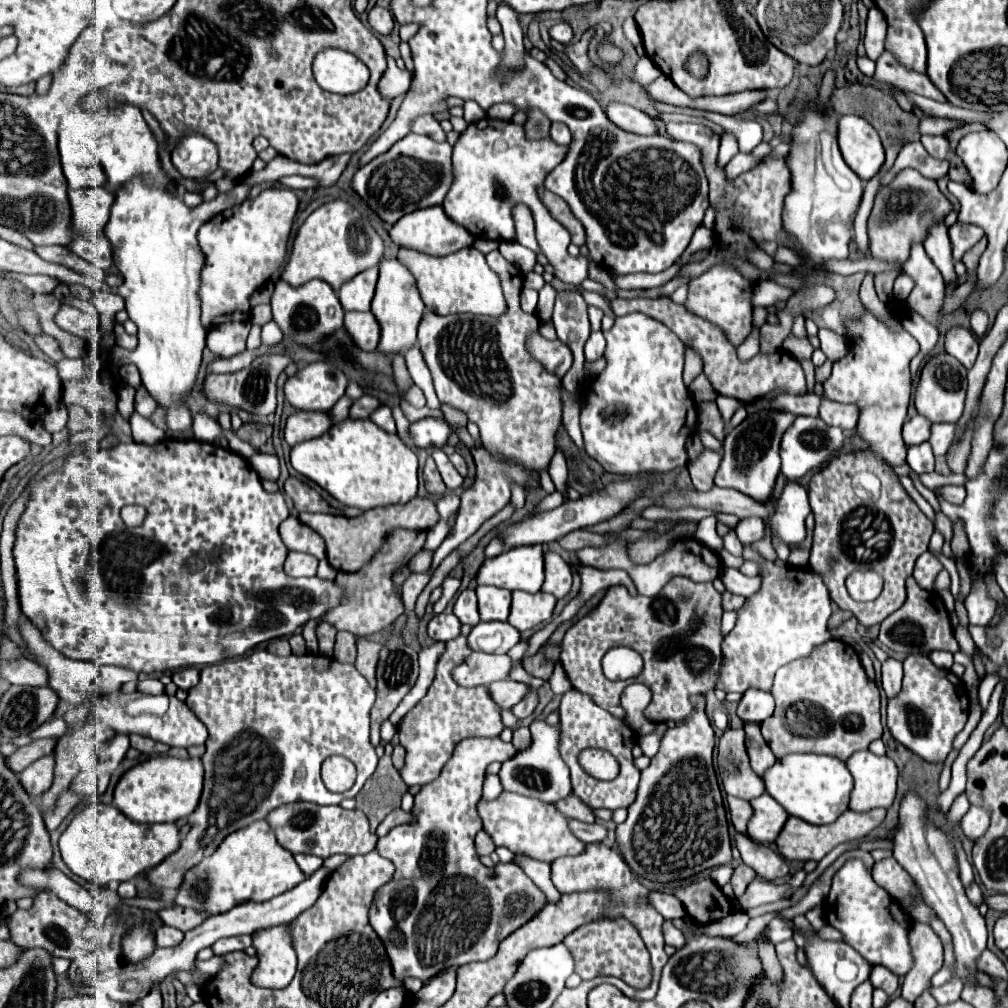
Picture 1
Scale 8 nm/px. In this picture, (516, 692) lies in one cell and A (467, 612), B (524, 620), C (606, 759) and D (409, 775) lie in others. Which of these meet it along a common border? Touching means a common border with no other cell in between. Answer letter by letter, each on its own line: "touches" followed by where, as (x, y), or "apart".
A: apart
B: apart
C: apart
D: touches (493, 699)

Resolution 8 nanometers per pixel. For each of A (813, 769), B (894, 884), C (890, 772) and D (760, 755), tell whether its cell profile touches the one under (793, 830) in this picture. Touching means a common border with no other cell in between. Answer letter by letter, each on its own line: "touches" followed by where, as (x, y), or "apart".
A: touches (817, 824)
B: apart
C: touches (868, 809)
D: apart

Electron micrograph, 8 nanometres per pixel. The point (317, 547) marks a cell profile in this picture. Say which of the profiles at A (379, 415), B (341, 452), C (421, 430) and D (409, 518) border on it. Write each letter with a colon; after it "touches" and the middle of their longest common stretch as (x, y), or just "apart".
A: apart
B: apart
C: apart
D: touches (315, 531)

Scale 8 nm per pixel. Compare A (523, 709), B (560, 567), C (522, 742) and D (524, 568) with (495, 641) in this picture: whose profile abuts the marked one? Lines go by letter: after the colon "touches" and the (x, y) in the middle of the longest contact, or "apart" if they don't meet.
A: apart
B: apart
C: apart
D: apart

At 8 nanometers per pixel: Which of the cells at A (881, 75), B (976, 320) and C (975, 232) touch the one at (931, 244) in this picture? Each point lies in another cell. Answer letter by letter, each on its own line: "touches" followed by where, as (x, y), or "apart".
A: apart
B: apart
C: touches (951, 244)

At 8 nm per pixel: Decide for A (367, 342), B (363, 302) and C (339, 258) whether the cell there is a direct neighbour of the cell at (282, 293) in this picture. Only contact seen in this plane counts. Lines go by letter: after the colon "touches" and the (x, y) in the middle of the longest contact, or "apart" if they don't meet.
A: touches (342, 318)
B: touches (339, 301)
C: touches (308, 281)

